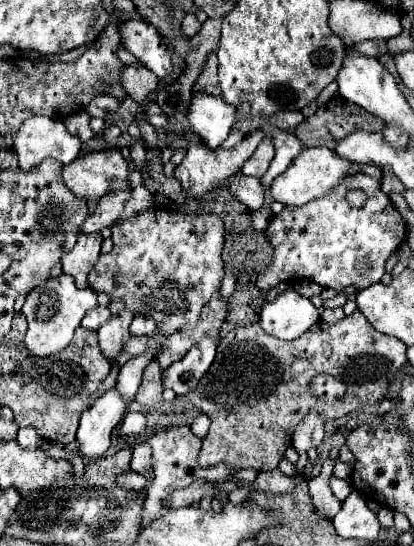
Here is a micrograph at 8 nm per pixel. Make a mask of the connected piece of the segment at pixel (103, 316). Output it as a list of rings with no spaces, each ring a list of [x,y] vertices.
[[[97,305],[95,309],[91,309],[85,317],[83,317],[83,321],[81,321],[81,327],[85,327],[85,329],[93,329],[93,331],[97,331],[105,321],[109,319],[109,309],[107,307],[101,307],[101,305]]]

